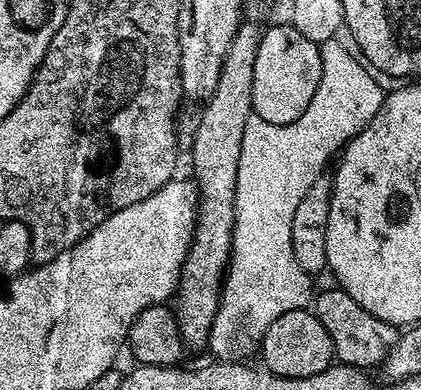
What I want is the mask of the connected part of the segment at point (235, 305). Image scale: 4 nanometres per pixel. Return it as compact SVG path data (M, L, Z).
M336 38L320 44L323 77L319 81L319 89L315 89L315 97L311 97L311 105L307 105L300 117L287 125L271 125L263 121L263 117L254 114L247 121L247 129L243 129L243 149L239 149L239 177L235 181L233 248L229 254L229 270L223 280L219 309L211 325L208 345L208 350L213 351L214 360L248 360L248 355L258 350L267 325L271 325L275 317L283 317L283 313L295 309L306 309L314 298L314 280L306 271L299 269L299 261L295 261L295 253L291 249L291 221L295 221L295 209L299 201L307 197L307 189L315 185L318 177L326 174L325 166L329 158L331 163L346 143L367 129L367 125L371 125L371 117L379 113L387 94L386 88L381 88L382 80L341 42L340 38Z

